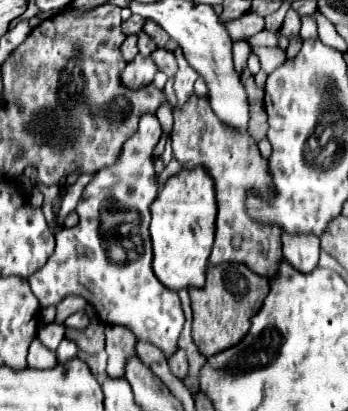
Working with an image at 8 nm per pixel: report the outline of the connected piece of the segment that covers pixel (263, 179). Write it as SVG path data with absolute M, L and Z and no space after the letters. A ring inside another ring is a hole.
M192 95L182 107L174 109L172 149L182 167L202 165L208 169L216 183L218 217L210 263L216 265L224 261L238 261L248 265L258 275L274 275L282 257L280 237L284 231L280 231L276 225L264 227L262 223L252 223L244 207L248 191L256 191L256 195L264 195L264 199L272 195L272 173L268 171L268 159L260 155L256 141L248 133L236 133L236 129L224 125L210 109L206 97Z

